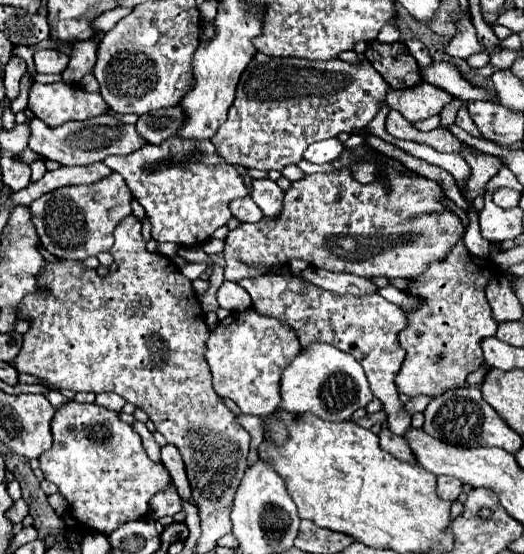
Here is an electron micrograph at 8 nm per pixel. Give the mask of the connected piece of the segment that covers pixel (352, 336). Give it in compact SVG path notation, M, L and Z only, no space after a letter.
M288 275L240 279L238 285L250 293L252 307L260 311L260 315L272 315L284 323L290 323L302 347L322 341L356 357L364 367L374 397L382 401L388 429L396 435L406 433L406 429L410 427L410 413L404 411L404 403L398 399L398 389L394 385L394 377L398 375L406 355L406 351L398 343L398 331L406 325L406 317L398 305L386 301L378 293L366 297L328 293L312 283Z

